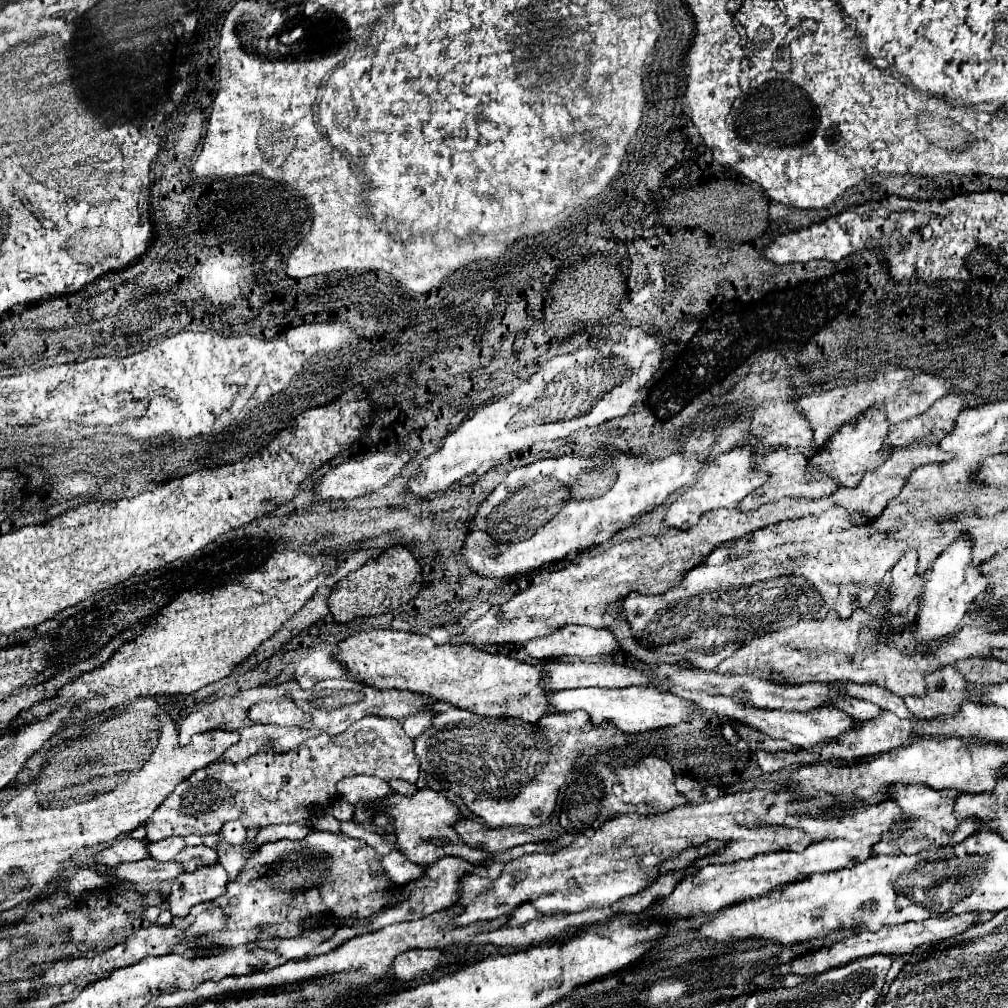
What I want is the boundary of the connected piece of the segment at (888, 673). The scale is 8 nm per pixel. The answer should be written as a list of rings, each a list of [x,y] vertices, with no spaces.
[[[866,610],[854,612],[850,618],[840,618],[836,612],[828,612],[824,620],[800,620],[798,624],[768,632],[764,636],[758,636],[746,644],[742,644],[730,658],[726,658],[716,672],[718,674],[754,674],[758,678],[764,678],[766,672],[776,672],[776,678],[780,684],[806,684],[806,682],[856,682],[856,684],[876,684],[882,686],[898,696],[922,696],[926,692],[924,674],[936,668],[942,668],[958,658],[966,656],[990,656],[990,648],[996,646],[996,642],[990,642],[986,638],[984,644],[984,632],[966,628],[962,632],[956,632],[954,642],[938,642],[938,646],[928,648],[914,648],[914,650],[900,650],[896,646],[890,646],[888,640],[878,642],[876,648],[866,648],[860,642],[862,626],[874,626],[874,616]]]

